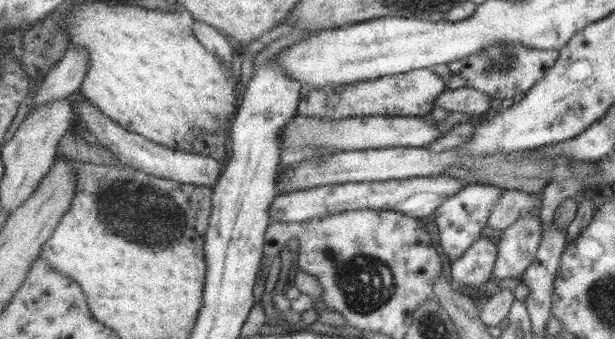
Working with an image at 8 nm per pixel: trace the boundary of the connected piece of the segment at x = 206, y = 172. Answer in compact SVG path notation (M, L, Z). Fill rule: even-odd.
M77 96L74 102L76 123L84 124L86 131L96 137L96 141L102 147L106 147L115 158L124 166L140 170L148 175L156 175L157 178L174 180L184 184L212 187L222 172L223 164L202 156L186 151L170 150L160 144L155 144L140 134L129 132L121 128L116 122L109 120L96 106L88 103L85 99Z

